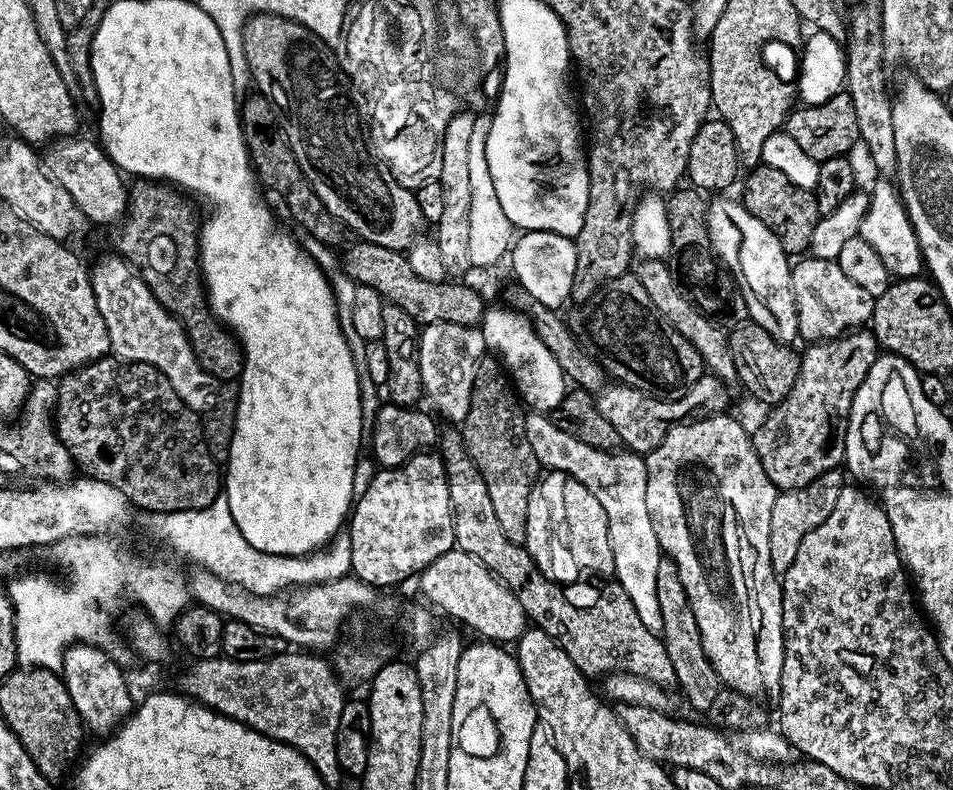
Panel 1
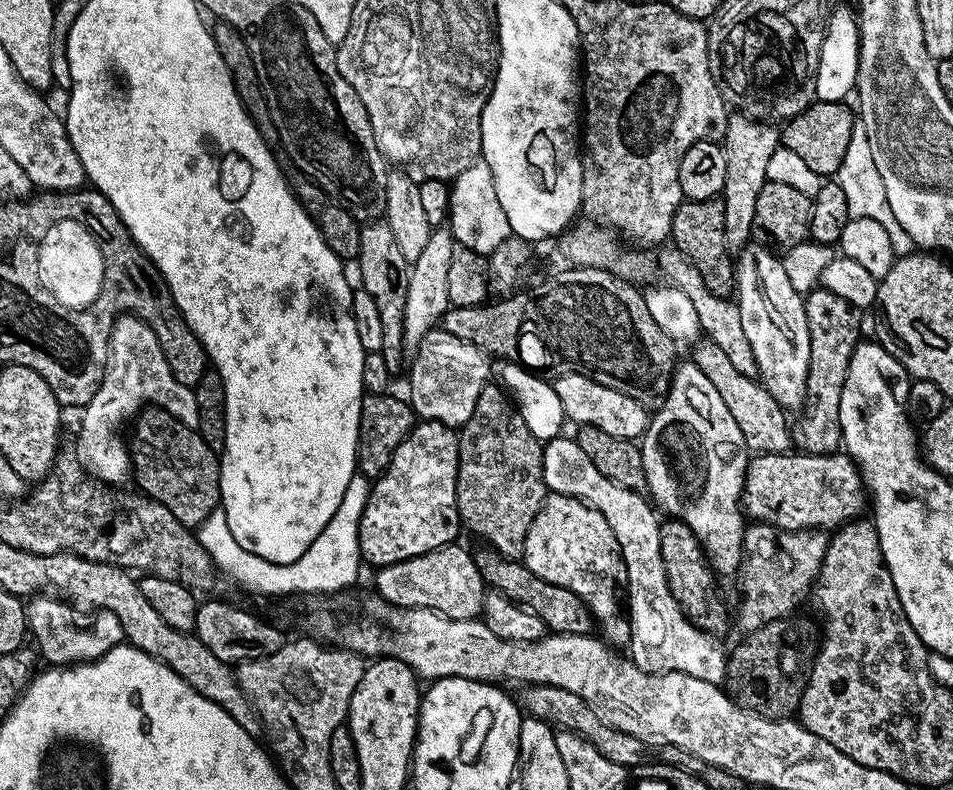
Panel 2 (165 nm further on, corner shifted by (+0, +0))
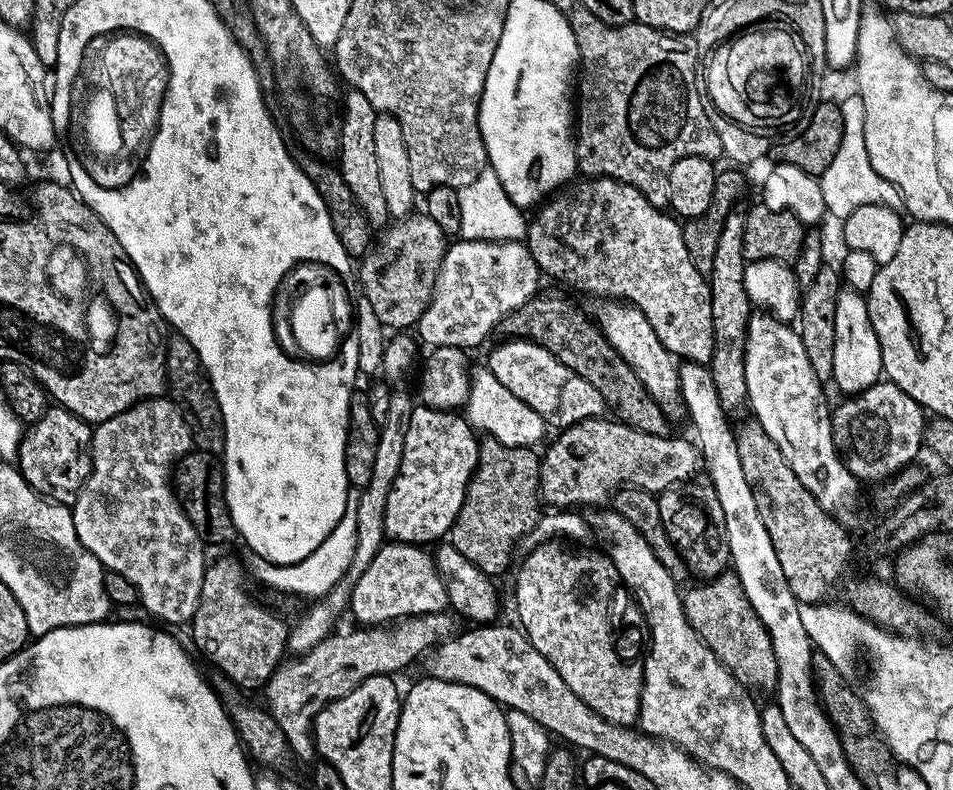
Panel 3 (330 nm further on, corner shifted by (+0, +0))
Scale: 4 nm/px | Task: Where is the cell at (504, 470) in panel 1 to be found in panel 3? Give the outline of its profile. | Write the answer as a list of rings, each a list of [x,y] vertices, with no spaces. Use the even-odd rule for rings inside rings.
[[[491,438],[480,440],[480,453],[468,483],[450,542],[463,557],[491,578],[499,578],[512,562],[512,551],[534,530],[542,515],[540,456],[532,448],[506,446]]]

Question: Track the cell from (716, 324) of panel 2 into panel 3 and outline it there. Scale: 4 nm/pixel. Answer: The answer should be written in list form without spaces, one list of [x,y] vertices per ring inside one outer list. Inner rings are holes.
[[[608,176],[580,178],[569,183],[536,214],[536,217],[531,217],[526,243],[545,277],[557,276],[584,292],[600,296],[596,298],[611,298],[632,304],[646,314],[650,326],[654,326],[654,334],[658,334],[662,346],[666,346],[673,356],[684,362],[711,365],[714,354],[712,289],[694,262],[690,262],[690,254],[686,254],[684,230],[675,215],[663,208],[655,208],[639,188]]]

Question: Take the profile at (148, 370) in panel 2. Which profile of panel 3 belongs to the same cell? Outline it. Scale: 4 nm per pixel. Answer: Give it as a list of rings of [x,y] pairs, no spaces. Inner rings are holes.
[[[171,398],[142,400],[134,407],[126,409],[122,414],[118,414],[92,428],[92,469],[86,478],[86,482],[80,487],[80,491],[75,493],[73,500],[76,501],[71,501],[70,504],[74,518],[74,530],[78,530],[78,538],[82,542],[82,546],[86,546],[86,550],[90,550],[90,554],[94,554],[94,558],[98,558],[98,562],[103,564],[107,571],[122,574],[122,578],[126,578],[126,582],[133,584],[136,587],[137,599],[141,606],[143,604],[152,615],[160,618],[162,620],[160,622],[164,624],[167,624],[166,622],[184,625],[191,623],[194,614],[197,612],[198,602],[201,600],[202,582],[204,581],[206,567],[206,559],[204,560],[206,545],[194,530],[190,518],[186,518],[186,514],[176,497],[176,490],[170,483],[176,463],[183,456],[187,456],[189,452],[193,451],[193,448],[190,426],[184,415],[180,413],[179,406]]]

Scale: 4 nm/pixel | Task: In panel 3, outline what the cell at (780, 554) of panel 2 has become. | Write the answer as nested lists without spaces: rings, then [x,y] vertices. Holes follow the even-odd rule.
[[[725,570],[711,582],[701,583],[701,588],[692,588],[683,593],[685,616],[690,626],[704,640],[704,644],[710,648],[714,655],[732,672],[734,678],[749,690],[761,688],[762,691],[771,693],[778,682],[778,662],[774,654],[774,646],[771,636],[764,628],[763,622],[756,616],[744,590],[741,580],[735,571]]]

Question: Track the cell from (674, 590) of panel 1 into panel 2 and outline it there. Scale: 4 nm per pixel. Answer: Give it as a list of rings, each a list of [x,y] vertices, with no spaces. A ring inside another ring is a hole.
[[[665,519],[660,525],[660,553],[666,570],[666,582],[670,594],[684,611],[694,627],[715,638],[723,638],[728,632],[728,616],[724,604],[716,593],[718,577],[704,559],[704,551],[694,534],[681,520]]]

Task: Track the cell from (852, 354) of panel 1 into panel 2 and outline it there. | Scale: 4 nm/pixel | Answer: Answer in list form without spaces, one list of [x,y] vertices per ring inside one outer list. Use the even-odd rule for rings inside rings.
[[[819,286],[804,296],[806,322],[810,330],[810,366],[806,382],[806,396],[801,418],[794,424],[794,444],[804,454],[826,454],[841,447],[840,403],[842,386],[846,382],[846,370],[850,366],[852,351],[860,336],[861,313],[846,298],[830,294]]]

